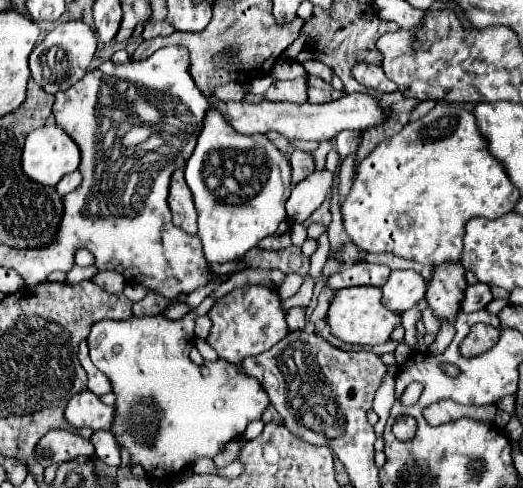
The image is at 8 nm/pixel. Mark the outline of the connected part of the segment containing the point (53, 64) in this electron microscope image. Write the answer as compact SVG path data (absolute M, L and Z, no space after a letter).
M81 20L63 22L55 30L51 30L43 38L43 42L39 42L33 48L33 52L29 56L31 78L41 88L45 88L45 92L49 92L49 94L55 94L59 90L67 90L87 74L87 68L91 64L95 48L97 48L97 40L95 40L95 32L91 30L91 26L87 26Z

